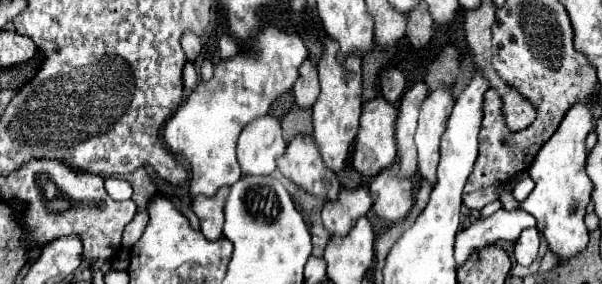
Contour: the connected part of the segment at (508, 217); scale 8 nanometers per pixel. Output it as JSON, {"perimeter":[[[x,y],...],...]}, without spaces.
{"perimeter":[[[497,210],[493,216],[471,224],[467,230],[459,230],[455,236],[457,268],[463,266],[475,248],[495,244],[497,240],[515,242],[519,234],[531,226],[535,226],[535,218],[525,210]]]}

